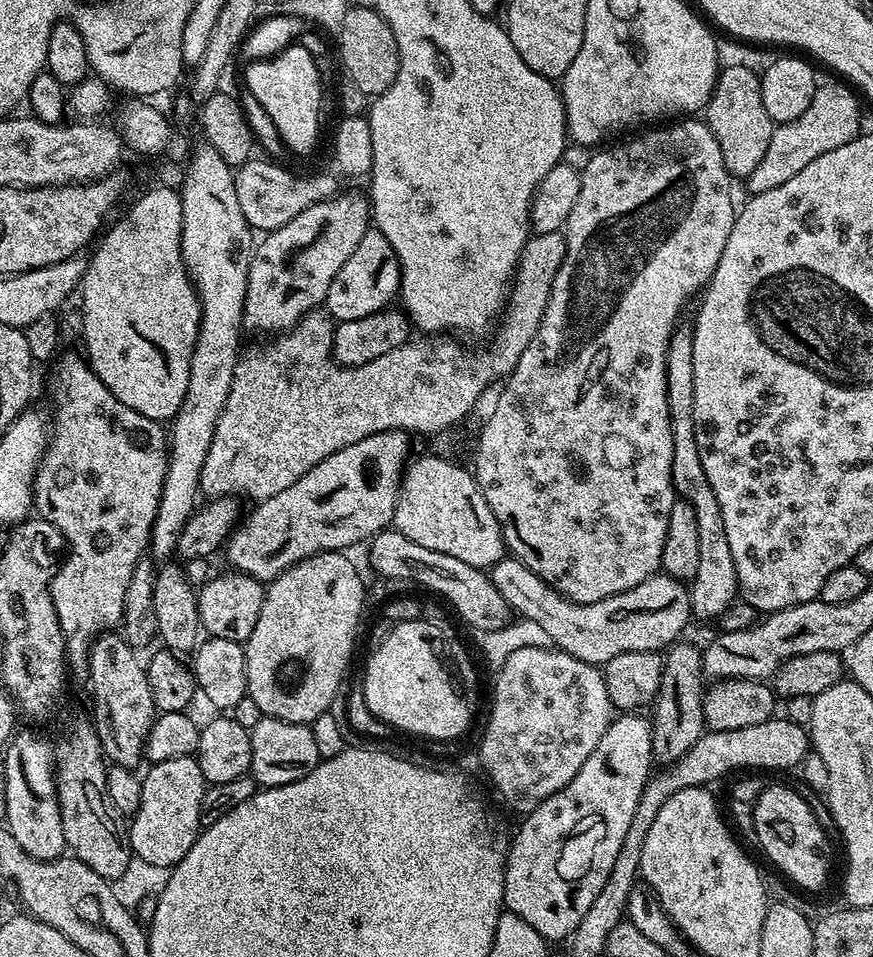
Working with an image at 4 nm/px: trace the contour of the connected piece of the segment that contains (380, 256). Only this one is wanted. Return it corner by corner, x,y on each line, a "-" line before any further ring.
375,226
369,227
366,234
362,234
362,242
358,242
358,250
346,258
346,266
338,270
334,282
328,291
326,311
333,321
353,320
354,318
366,318
366,314
374,314
389,307
397,299
400,290
400,263
390,246
386,242
386,234
382,234

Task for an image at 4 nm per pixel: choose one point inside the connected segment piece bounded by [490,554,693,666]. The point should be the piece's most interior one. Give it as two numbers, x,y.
648,617

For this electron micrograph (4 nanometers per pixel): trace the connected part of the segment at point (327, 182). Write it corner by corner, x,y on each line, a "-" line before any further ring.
250,158
234,172
234,190
238,190
238,206
242,206
242,214
249,228
253,230
261,228
261,233
264,234
273,232
278,226
286,226
290,218
302,214
302,210
337,195
335,175
292,177
280,162
273,162
268,158
256,159

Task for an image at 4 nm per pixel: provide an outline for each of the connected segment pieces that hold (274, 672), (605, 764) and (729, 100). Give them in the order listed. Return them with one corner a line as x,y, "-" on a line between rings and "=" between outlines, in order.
319,552
290,566
277,580
267,585
262,614
258,614
254,634
250,634
244,644
248,695
258,702
258,710
263,715
311,725
312,721
333,707
339,692
341,695
344,675
348,672
348,663
356,648
360,615
366,612
365,581
360,581
359,570
346,557
344,552
=
644,714
617,715
606,734
602,734
598,746
594,746
594,754
582,762
582,770
570,778
565,788
550,794
550,798
521,819
524,821
516,836
514,832
511,837
508,861
504,864
503,907
530,922
544,940
567,941
578,922
582,922
582,914
586,914
594,898
598,898
598,890
602,890
606,878
610,878
614,858
618,858
626,830
630,830
630,818
634,818
638,798
653,772
651,719
=
744,64
721,67
702,116
714,138
718,138
718,150
722,150
722,162
728,175
733,178
747,178
754,174
758,162
762,162
766,155
766,146
770,146
774,127
770,114
766,114
766,105
762,102
758,72

